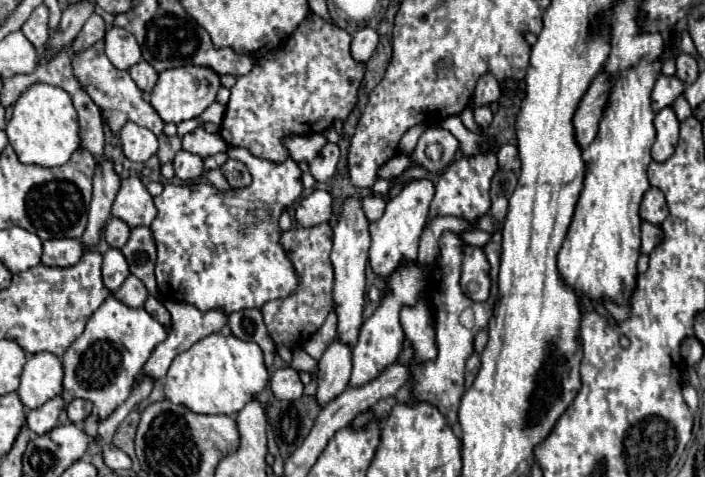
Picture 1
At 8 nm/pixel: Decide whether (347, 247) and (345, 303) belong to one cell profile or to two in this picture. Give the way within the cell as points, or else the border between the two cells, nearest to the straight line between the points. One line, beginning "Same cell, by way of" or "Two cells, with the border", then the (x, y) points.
Same cell, by way of (353, 281)

